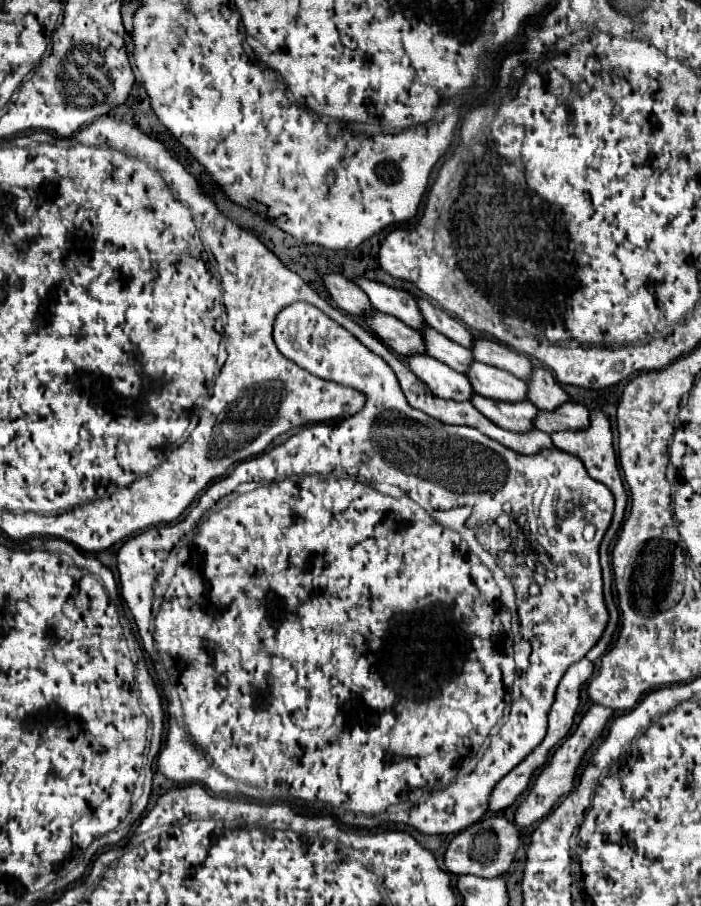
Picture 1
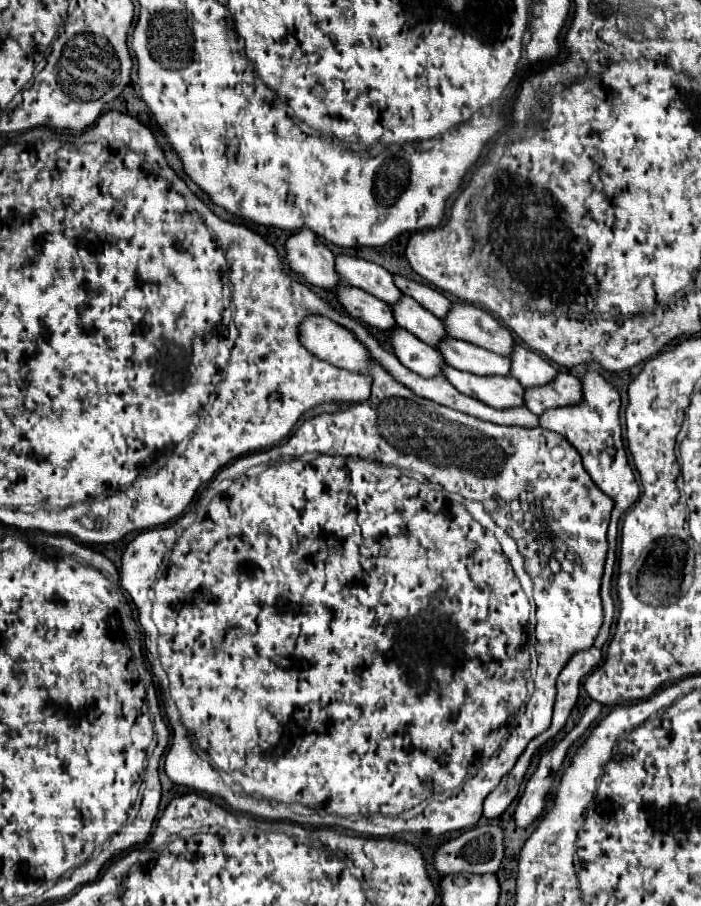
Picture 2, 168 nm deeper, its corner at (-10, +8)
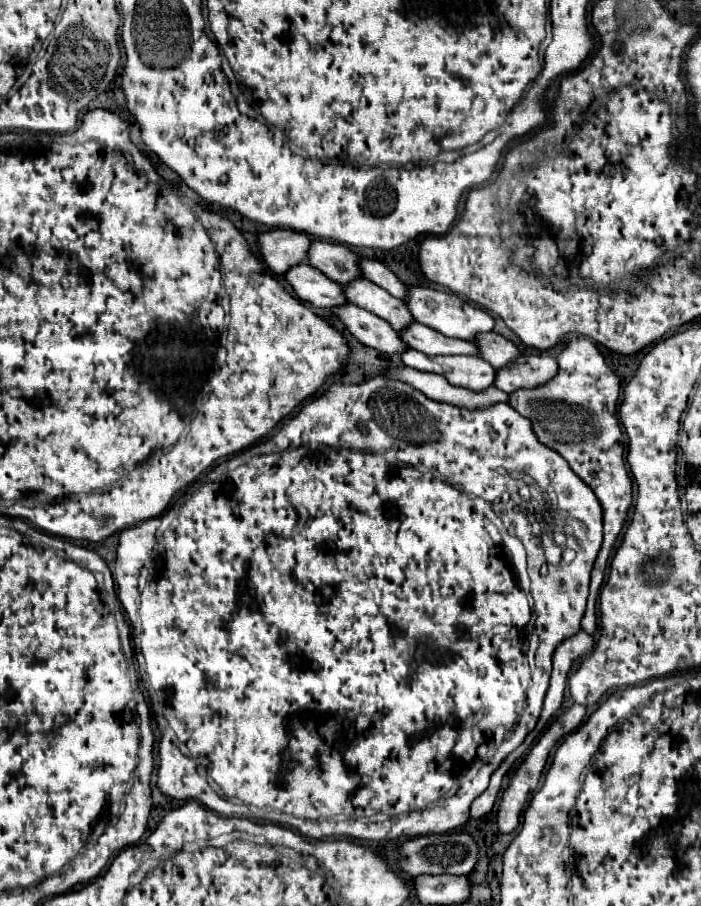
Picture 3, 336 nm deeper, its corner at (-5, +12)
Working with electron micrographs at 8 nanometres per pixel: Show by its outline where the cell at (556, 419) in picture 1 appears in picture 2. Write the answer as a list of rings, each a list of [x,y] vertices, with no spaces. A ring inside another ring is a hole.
[[[569,372],[557,374],[557,378],[543,388],[527,390],[527,408],[537,416],[541,416],[549,408],[575,406],[581,402],[583,402],[581,380],[571,376]]]

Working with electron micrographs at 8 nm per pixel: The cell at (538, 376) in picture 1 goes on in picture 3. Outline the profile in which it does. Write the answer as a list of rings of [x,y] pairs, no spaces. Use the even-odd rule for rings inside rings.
[[[486,332],[486,334],[478,334],[474,344],[478,346],[480,356],[488,362],[494,364],[494,368],[502,368],[506,364],[510,364],[514,358],[522,356],[522,352],[504,336],[494,334],[494,332]]]

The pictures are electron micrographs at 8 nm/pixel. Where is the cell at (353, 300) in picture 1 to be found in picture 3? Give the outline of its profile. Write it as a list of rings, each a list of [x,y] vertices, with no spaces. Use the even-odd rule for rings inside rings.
[[[276,228],[258,236],[258,252],[276,274],[304,262],[306,244],[310,244],[310,238],[290,228]]]

